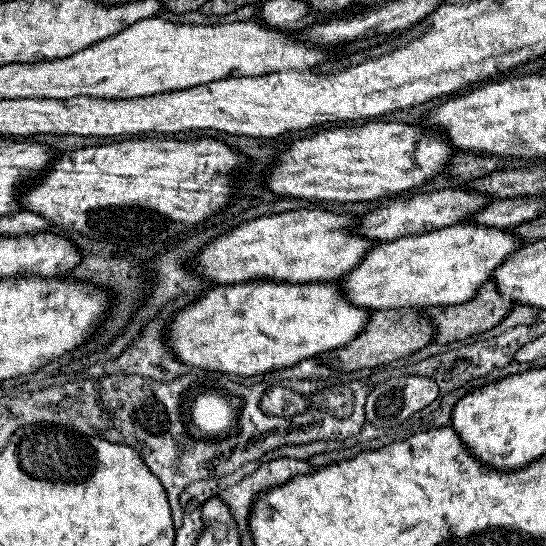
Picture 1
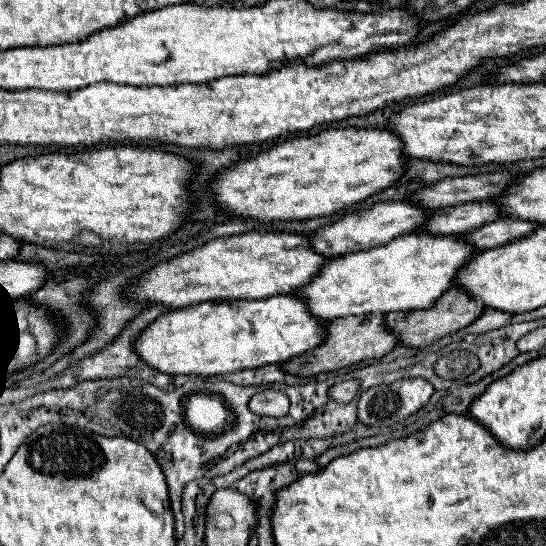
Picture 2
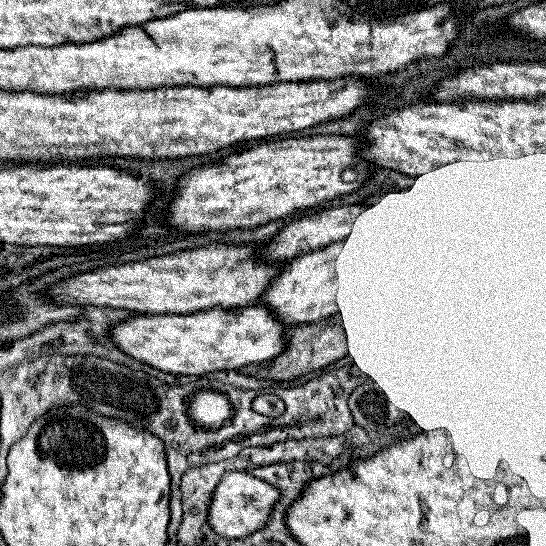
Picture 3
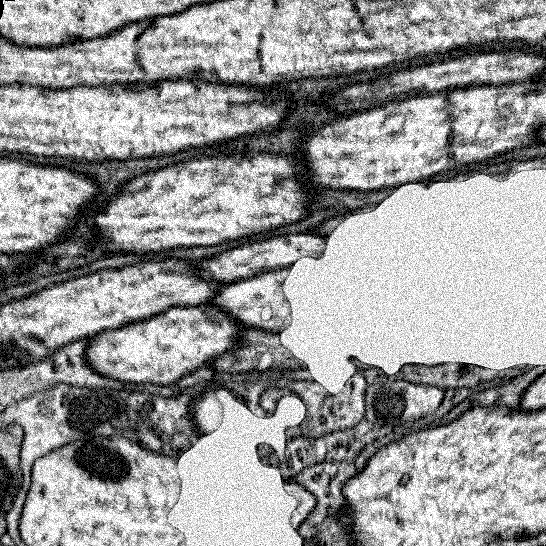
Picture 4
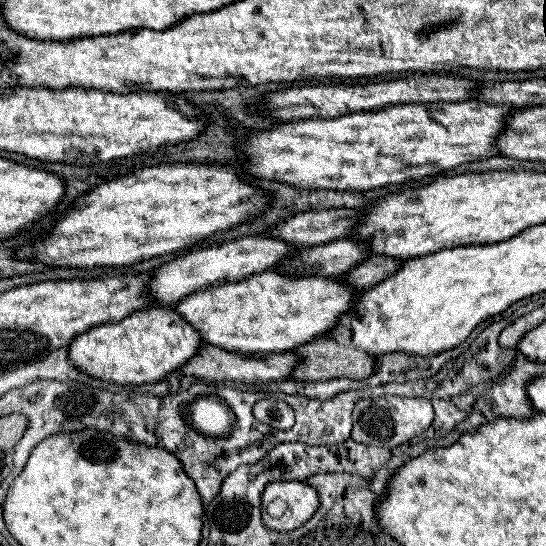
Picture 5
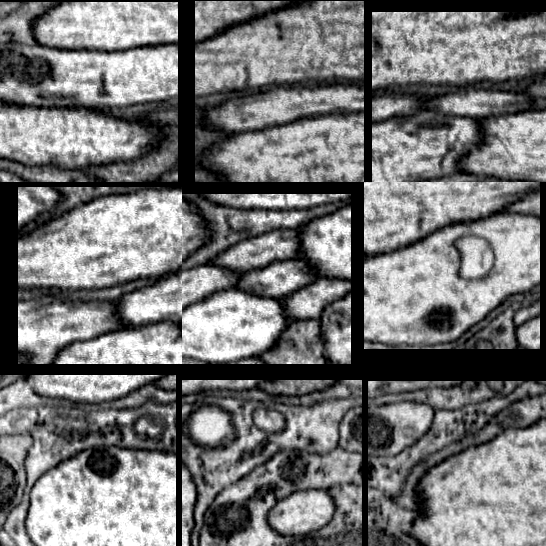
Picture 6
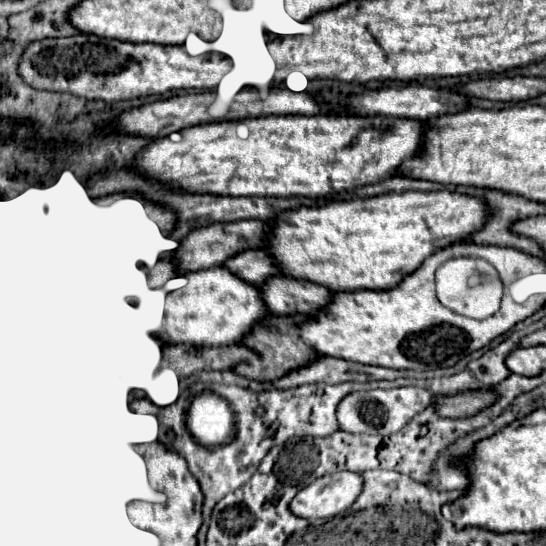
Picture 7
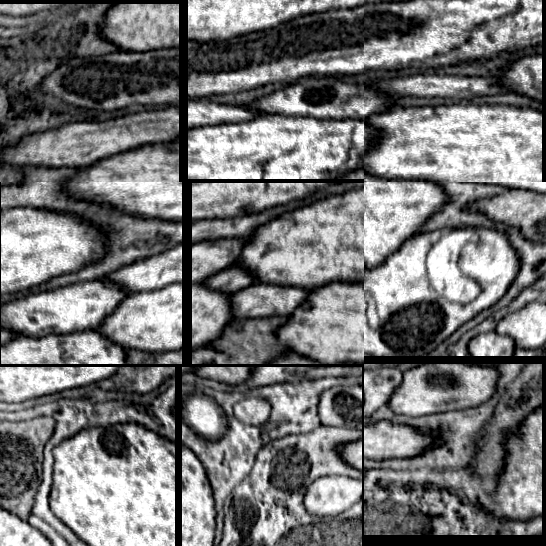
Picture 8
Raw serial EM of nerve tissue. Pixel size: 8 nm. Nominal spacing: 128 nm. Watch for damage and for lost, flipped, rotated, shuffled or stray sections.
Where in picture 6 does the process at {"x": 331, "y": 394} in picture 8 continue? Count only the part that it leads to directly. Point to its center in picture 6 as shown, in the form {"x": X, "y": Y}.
{"x": 387, "y": 431}

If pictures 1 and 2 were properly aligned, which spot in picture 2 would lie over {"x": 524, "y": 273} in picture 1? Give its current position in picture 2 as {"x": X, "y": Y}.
{"x": 518, "y": 266}

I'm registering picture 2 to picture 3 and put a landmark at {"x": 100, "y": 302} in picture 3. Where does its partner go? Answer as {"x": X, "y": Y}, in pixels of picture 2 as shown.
{"x": 100, "y": 318}

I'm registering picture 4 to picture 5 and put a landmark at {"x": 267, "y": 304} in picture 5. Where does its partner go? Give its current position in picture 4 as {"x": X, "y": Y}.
{"x": 272, "y": 295}

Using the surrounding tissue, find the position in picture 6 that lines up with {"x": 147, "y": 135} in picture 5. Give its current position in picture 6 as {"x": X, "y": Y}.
{"x": 153, "y": 142}

